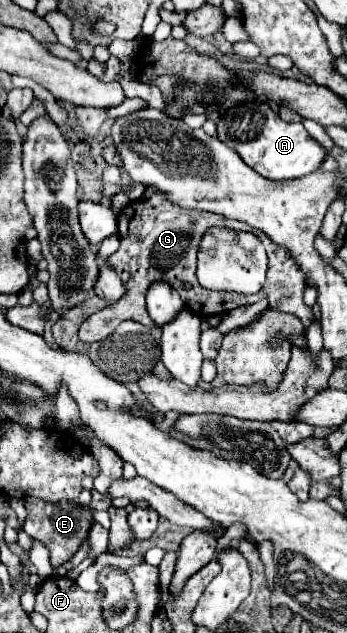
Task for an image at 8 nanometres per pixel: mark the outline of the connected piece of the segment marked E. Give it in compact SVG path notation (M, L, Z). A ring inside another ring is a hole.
M24 499L24 505L28 511L28 519L22 523L22 531L30 535L32 539L40 539L48 547L50 561L54 567L68 561L76 553L78 545L86 541L86 533L92 523L92 511L84 511L76 501L74 503L70 501L46 503L42 499Z

